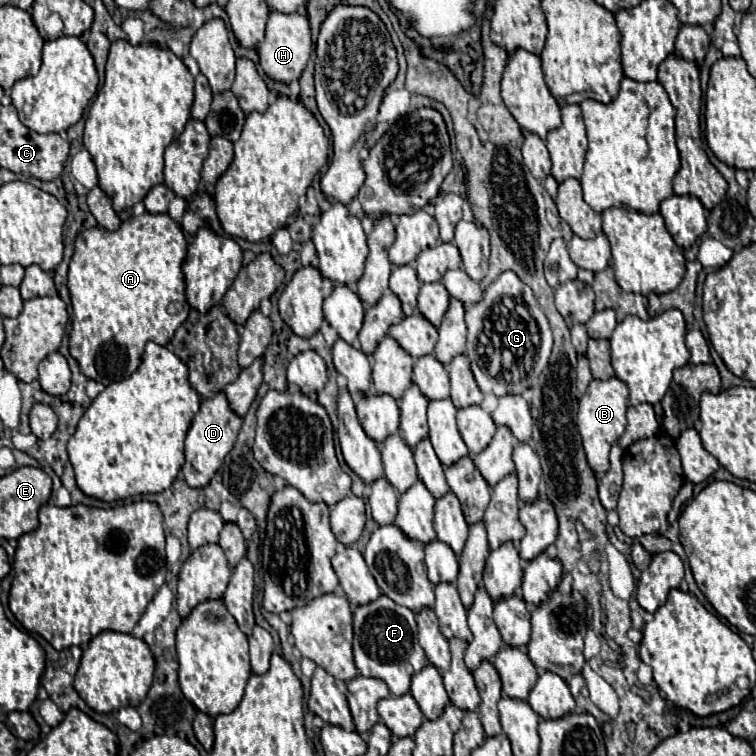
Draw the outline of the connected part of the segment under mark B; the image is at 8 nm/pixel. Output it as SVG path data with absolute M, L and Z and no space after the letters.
M615 376L609 380L591 380L585 394L579 400L579 414L577 414L577 428L583 438L583 448L587 454L587 462L593 472L607 472L609 468L609 450L613 442L619 440L619 436L625 432L627 420L627 398L629 390L627 384Z

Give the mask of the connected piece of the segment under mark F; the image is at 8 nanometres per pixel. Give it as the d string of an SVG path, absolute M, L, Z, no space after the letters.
M387 596L357 606L353 610L353 662L361 676L383 680L393 696L407 694L411 676L427 666L425 652L417 642L415 614L409 608L391 602Z

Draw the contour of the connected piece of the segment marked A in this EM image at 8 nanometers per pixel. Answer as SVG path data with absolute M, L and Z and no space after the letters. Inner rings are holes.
M169 214L133 216L117 230L109 232L101 226L87 228L75 238L75 254L69 264L69 292L73 304L73 322L69 334L71 356L79 362L83 374L105 386L131 376L139 362L143 348L149 340L165 346L175 330L187 320L189 302L185 296L185 278L181 264L187 254L187 240L183 230Z

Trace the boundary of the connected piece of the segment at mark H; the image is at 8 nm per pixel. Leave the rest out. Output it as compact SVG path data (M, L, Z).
M271 12L267 20L267 30L263 42L259 42L257 52L259 52L259 62L267 76L281 80L281 82L291 82L293 78L299 78L309 56L311 56L311 26L309 18L305 12L295 12L295 14L279 14Z

